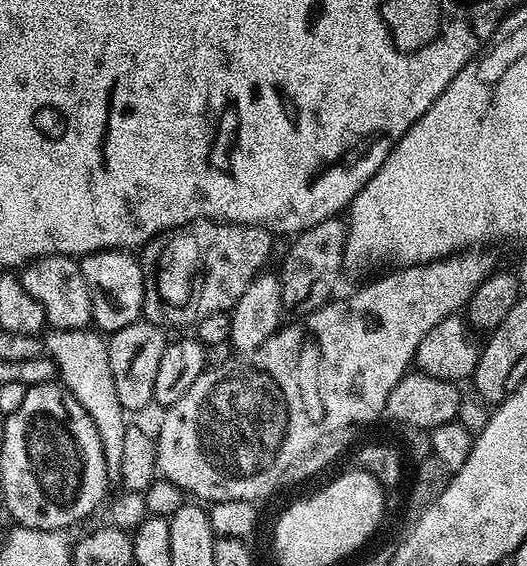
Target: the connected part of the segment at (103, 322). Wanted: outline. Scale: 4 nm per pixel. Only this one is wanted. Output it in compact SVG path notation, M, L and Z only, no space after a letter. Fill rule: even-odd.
M102 249L86 254L79 261L79 266L91 292L91 319L96 330L110 335L140 320L143 312L143 267L134 252Z

